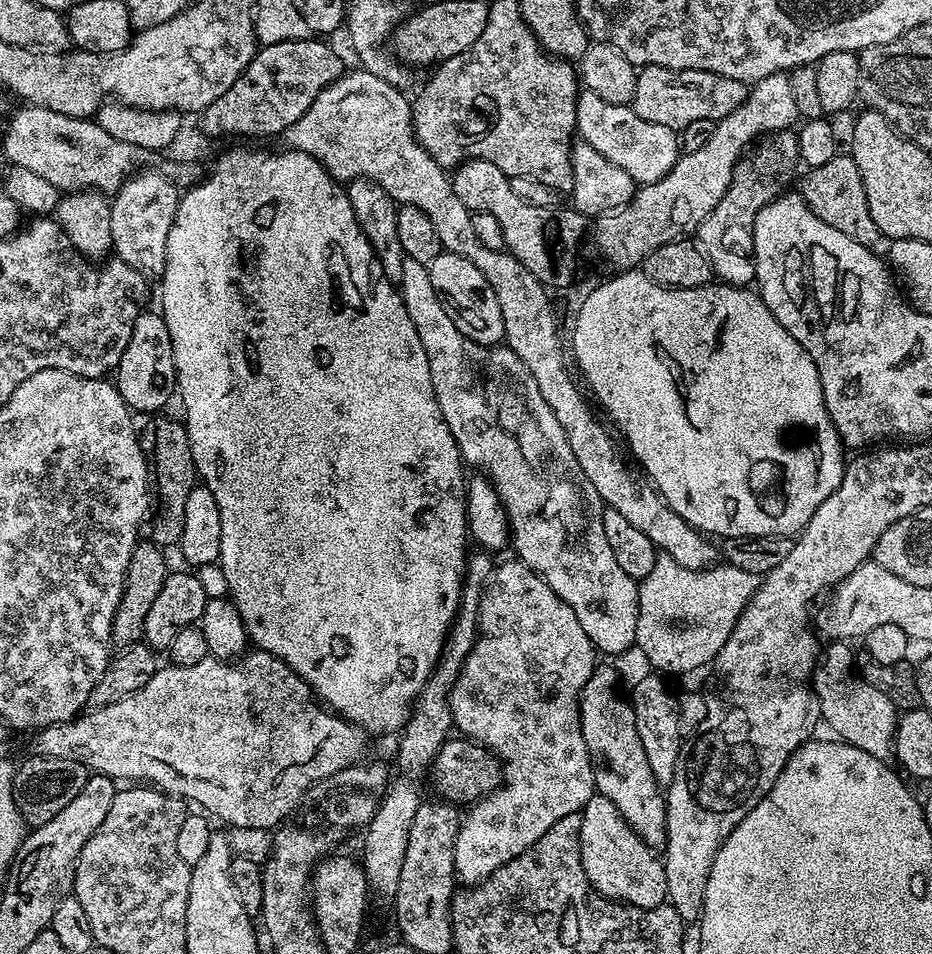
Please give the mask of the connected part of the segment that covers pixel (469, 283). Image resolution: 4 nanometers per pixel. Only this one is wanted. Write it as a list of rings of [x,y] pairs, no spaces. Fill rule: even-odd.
[[[441,250],[438,258],[434,258],[434,262],[428,264],[428,273],[430,283],[434,285],[434,290],[442,302],[446,314],[450,314],[450,322],[454,322],[454,326],[458,326],[458,330],[462,330],[462,334],[466,334],[466,338],[489,346],[499,345],[503,341],[504,327],[502,326],[502,310],[498,307],[498,298],[494,298],[494,290],[490,290],[490,282],[486,282],[485,276],[478,271],[478,266],[474,266],[474,262],[462,258],[462,254]]]

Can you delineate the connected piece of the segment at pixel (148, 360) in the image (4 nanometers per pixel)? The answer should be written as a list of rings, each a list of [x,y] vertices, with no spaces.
[[[141,311],[138,319],[134,322],[134,330],[130,334],[130,342],[122,354],[114,373],[114,383],[122,398],[127,402],[133,413],[148,412],[144,414],[156,414],[168,404],[168,399],[173,399],[176,392],[176,367],[174,366],[174,350],[170,346],[170,330],[166,330],[166,322],[159,311]]]

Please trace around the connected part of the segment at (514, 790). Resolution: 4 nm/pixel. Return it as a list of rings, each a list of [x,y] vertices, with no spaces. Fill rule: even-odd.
[[[518,558],[511,559],[505,564],[497,563],[493,567],[492,575],[484,583],[484,593],[480,595],[480,609],[476,619],[476,641],[454,682],[454,686],[448,691],[448,701],[455,731],[461,737],[475,740],[484,748],[489,748],[502,765],[500,787],[495,788],[490,795],[481,797],[471,805],[463,813],[460,822],[460,829],[456,835],[456,847],[454,848],[454,866],[456,867],[456,880],[459,883],[464,883],[461,884],[464,886],[475,886],[483,882],[494,870],[506,866],[506,862],[518,858],[518,854],[522,854],[530,846],[534,846],[534,842],[538,842],[538,838],[542,838],[542,834],[546,834],[546,830],[550,830],[550,826],[554,826],[554,822],[566,818],[566,814],[583,812],[586,802],[590,802],[590,798],[597,795],[592,763],[586,750],[586,738],[582,738],[582,730],[580,729],[580,692],[586,686],[590,674],[598,666],[598,659],[596,660],[598,649],[586,634],[586,630],[582,630],[582,622],[578,622],[574,610],[570,610],[570,606],[566,602],[562,602],[562,598],[558,598],[558,594],[554,594],[554,590],[550,590],[547,582],[534,570],[527,568]]]

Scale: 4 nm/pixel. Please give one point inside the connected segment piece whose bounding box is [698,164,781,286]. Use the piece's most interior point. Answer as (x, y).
(727, 235)

